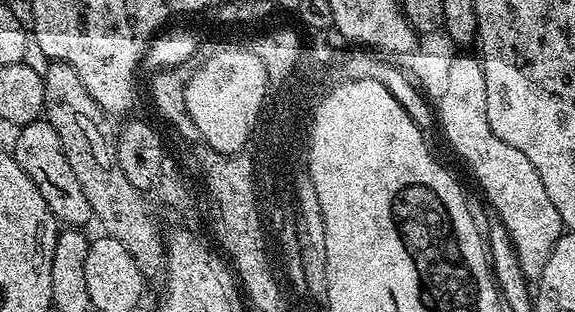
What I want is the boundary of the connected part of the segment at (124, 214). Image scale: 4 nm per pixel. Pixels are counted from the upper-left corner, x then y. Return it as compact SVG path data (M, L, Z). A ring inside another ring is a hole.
M55 61L49 62L48 68L46 69L43 77L44 77L44 114L43 114L43 118L47 119L48 123L50 125L54 125L54 133L58 133L58 141L62 141L62 149L66 153L66 161L70 161L70 169L74 169L74 177L78 177L78 185L82 185L82 193L86 193L86 201L90 201L90 209L92 210L92 219L95 220L95 222L97 222L97 221L100 222L100 227L102 230L104 230L101 232L103 232L103 234L105 236L107 236L107 238L113 239L114 241L119 241L119 243L125 247L126 253L130 253L134 257L134 261L138 265L138 269L140 270L140 272L142 274L144 274L145 277L152 277L152 275L158 274L159 271L161 274L161 272L163 272L165 270L165 266L164 266L165 236L162 234L161 224L158 222L158 219L157 219L158 224L156 224L156 219L154 216L152 216L152 211L150 208L148 208L147 201L144 200L147 198L145 198L145 196L138 189L134 189L134 185L130 185L130 181L126 181L126 173L122 173L122 165L118 165L118 157L116 156L116 145L114 142L114 135L113 135L113 132L111 132L111 133L108 132L108 123L110 123L109 116L105 115L104 111L98 105L98 101L94 101L94 97L90 97L90 93L86 93L86 85L82 85L82 81L81 81L81 79L79 79L78 73L74 73L74 69L70 69L70 65L66 65L65 63L58 63Z

